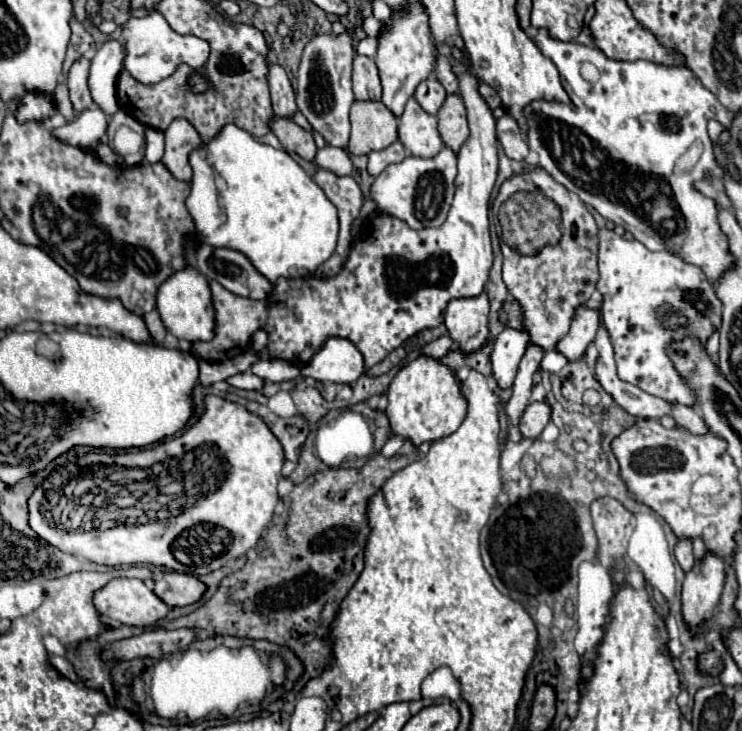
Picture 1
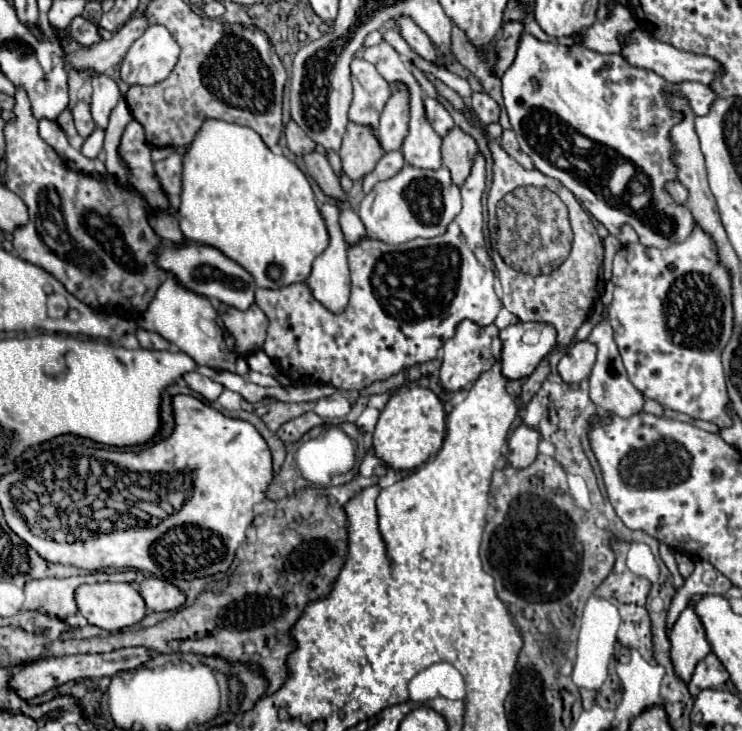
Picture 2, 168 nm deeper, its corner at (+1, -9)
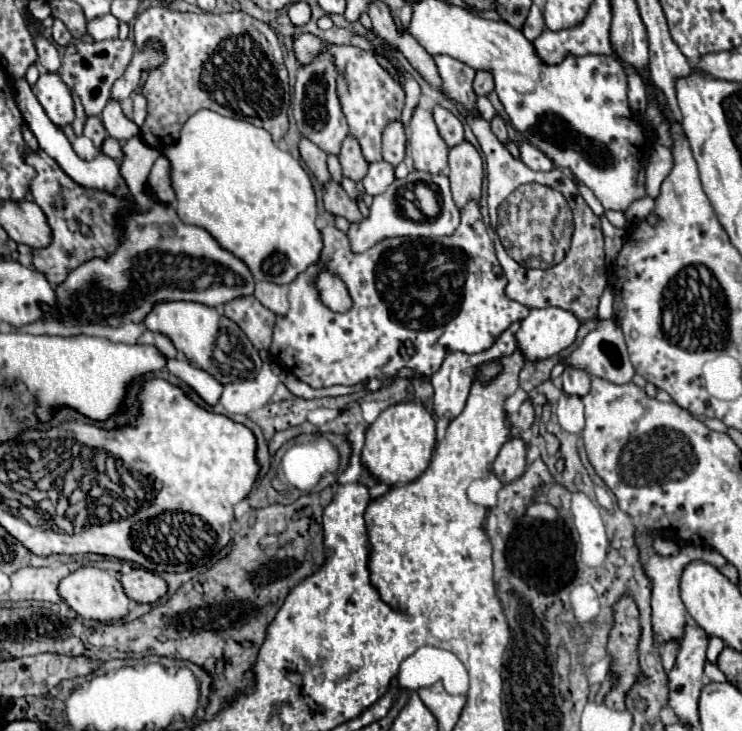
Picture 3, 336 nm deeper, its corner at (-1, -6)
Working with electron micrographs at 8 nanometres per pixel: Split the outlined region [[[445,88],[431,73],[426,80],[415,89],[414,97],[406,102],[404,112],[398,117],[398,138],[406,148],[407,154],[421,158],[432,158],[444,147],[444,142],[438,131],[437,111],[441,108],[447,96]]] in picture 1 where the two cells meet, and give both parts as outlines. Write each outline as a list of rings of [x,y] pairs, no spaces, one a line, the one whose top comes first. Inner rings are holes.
[[[431,73],[426,80],[421,81],[417,86],[414,97],[425,112],[437,115],[437,111],[439,111],[443,102],[445,102],[447,94],[441,82],[436,78],[436,75]]]
[[[415,97],[406,102],[403,114],[398,117],[398,138],[406,148],[407,154],[421,158],[432,158],[444,147],[444,142],[438,131],[436,115],[425,112]]]

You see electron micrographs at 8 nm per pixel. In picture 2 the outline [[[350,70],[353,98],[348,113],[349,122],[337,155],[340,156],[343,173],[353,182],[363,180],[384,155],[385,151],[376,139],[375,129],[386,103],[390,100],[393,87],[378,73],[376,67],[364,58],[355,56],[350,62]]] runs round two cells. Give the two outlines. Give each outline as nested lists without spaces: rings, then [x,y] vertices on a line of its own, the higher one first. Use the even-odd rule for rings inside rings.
[[[355,56],[350,62],[350,70],[353,98],[348,113],[349,122],[375,130],[393,87],[364,58]]]
[[[348,122],[337,155],[340,156],[343,173],[353,182],[363,180],[371,173],[384,152],[376,139],[375,130]]]

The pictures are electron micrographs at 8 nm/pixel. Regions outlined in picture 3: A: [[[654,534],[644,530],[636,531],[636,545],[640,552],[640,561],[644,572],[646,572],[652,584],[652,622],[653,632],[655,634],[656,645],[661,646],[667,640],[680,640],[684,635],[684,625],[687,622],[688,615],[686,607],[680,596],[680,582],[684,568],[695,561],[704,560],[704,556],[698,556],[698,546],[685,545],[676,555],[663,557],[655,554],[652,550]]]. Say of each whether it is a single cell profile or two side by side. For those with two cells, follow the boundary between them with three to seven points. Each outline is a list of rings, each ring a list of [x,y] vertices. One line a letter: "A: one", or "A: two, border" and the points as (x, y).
A: one

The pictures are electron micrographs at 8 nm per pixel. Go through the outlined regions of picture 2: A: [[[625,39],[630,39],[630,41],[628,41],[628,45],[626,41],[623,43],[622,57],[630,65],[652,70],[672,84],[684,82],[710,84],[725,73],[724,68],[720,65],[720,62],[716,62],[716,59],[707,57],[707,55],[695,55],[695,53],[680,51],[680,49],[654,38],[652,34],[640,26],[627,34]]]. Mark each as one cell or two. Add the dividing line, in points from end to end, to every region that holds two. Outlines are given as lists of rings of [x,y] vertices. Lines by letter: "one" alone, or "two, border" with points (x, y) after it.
A: one

